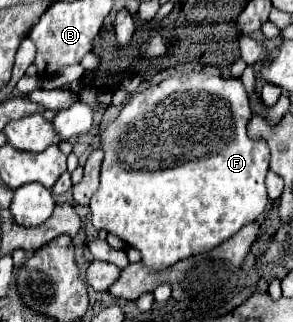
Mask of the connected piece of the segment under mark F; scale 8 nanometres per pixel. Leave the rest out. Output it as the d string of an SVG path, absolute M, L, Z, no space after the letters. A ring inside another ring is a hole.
M190 72L190 74L180 74L166 78L164 82L134 94L130 102L122 108L120 116L102 132L102 150L104 150L104 162L102 162L102 174L100 174L100 188L90 200L90 214L92 214L92 224L96 230L108 230L110 234L116 234L120 240L124 240L128 246L140 250L142 254L142 266L148 268L150 272L160 272L170 266L174 266L178 260L190 258L194 254L210 252L218 244L226 242L230 236L234 236L240 228L246 224L258 220L268 204L270 198L266 194L266 174L268 174L268 160L270 152L264 142L254 142L246 134L246 122L250 118L250 104L246 90L238 78L222 78L222 76L212 76L206 72Z

